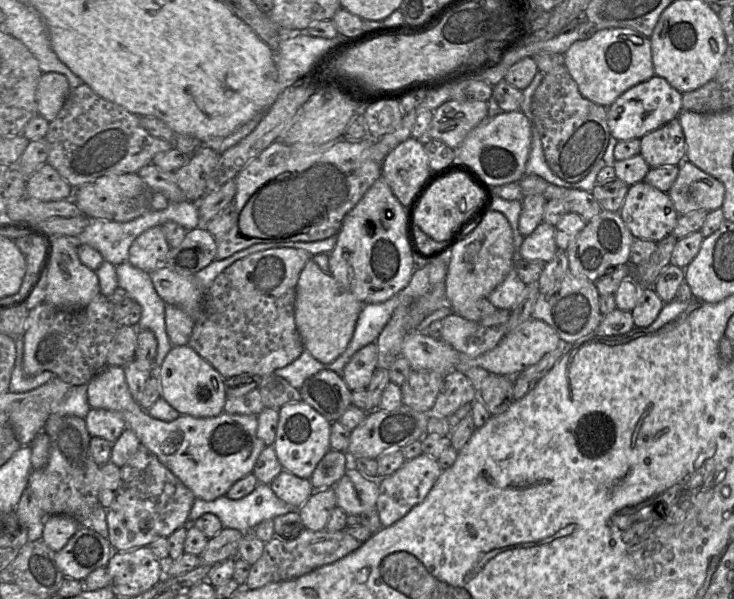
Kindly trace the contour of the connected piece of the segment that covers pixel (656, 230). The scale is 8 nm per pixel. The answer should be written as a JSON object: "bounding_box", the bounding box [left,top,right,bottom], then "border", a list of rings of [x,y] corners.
{"bounding_box":[619,180,679,242],"border":[[[644,180],[629,187],[619,214],[635,239],[653,242],[672,234],[679,216],[667,193]]]}

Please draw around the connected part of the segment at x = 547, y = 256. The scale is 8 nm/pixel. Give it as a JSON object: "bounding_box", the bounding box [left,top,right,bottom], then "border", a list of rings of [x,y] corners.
{"bounding_box":[520,222,556,263],"border":[[[541,222],[531,234],[523,238],[520,257],[547,263],[554,257],[556,251],[554,226]]]}

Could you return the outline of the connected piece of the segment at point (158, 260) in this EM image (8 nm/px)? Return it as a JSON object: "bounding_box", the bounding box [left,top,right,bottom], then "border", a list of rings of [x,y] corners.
{"bounding_box":[127,226,170,273],"border":[[[154,226],[141,233],[130,245],[127,262],[136,268],[151,273],[165,264],[170,246],[162,226]]]}

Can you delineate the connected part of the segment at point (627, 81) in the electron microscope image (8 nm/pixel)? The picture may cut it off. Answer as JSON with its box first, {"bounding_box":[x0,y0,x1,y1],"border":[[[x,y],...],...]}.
{"bounding_box":[563,28,654,108],"border":[[[611,28],[596,32],[587,40],[574,42],[563,54],[563,65],[576,83],[580,94],[600,106],[608,108],[631,87],[654,76],[650,39],[634,29]]]}

